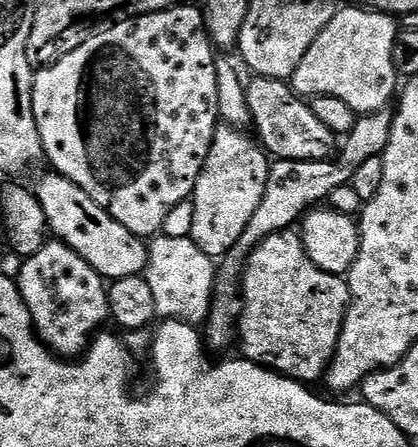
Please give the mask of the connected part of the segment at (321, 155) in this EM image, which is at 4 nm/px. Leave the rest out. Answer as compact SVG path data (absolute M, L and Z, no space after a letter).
M258 76L252 80L245 87L247 107L253 116L256 140L270 158L278 161L327 161L334 156L339 145L338 134L315 119L315 111L311 111L308 100L298 97L285 81Z

